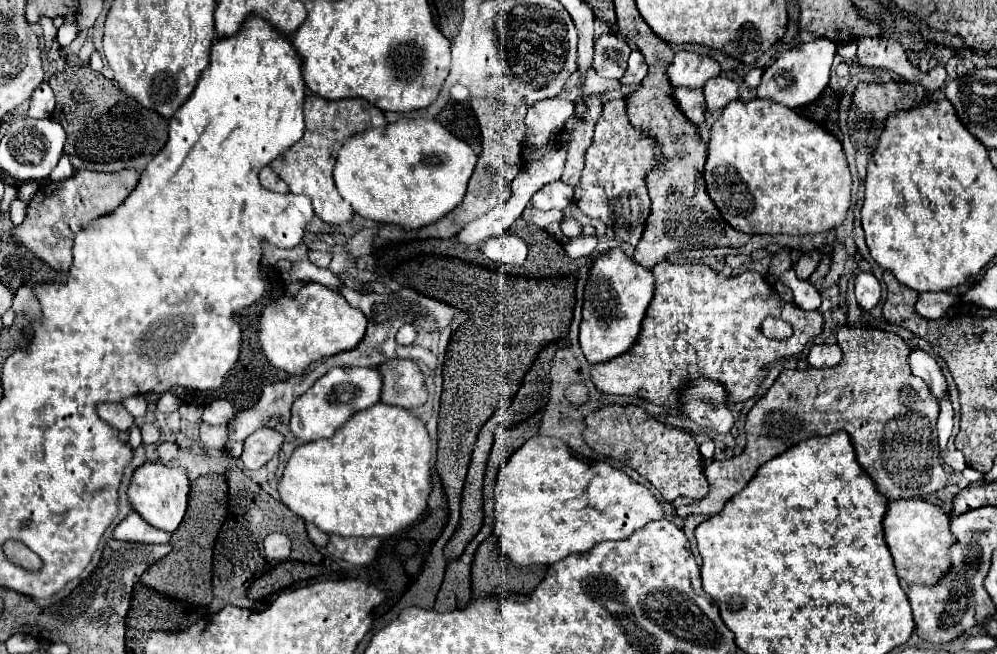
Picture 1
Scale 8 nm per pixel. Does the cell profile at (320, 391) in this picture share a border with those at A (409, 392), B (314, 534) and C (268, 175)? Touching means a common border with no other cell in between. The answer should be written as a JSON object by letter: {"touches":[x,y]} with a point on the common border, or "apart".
{"A":{"touches":[381,382]},"B":"apart","C":"apart"}

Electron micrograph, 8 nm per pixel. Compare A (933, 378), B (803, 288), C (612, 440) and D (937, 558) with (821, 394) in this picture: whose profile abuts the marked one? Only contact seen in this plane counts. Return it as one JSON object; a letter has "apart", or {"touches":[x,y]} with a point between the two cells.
{"A":{"touches":[920,377]},"B":"apart","C":{"touches":[707,483]},"D":{"touches":[909,498]}}

